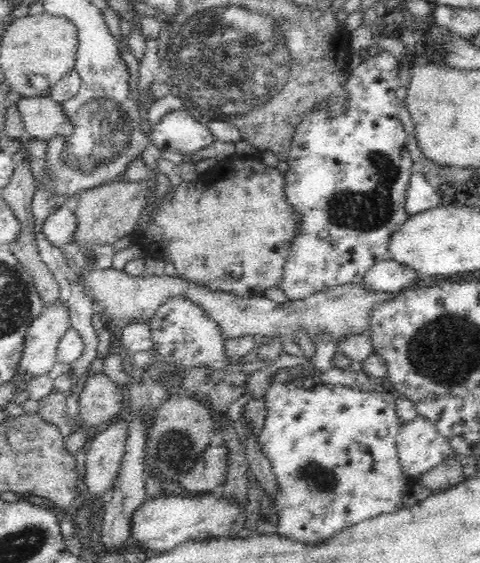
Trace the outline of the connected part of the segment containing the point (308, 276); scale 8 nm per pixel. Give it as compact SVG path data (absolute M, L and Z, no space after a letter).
M381 49L378 56L364 60L356 60L354 63L350 78L348 78L348 95L350 95L350 108L346 110L346 114L338 116L338 118L328 118L327 114L323 112L323 109L318 112L312 112L308 114L298 126L295 127L295 142L293 143L290 156L286 162L288 163L288 170L286 173L286 191L288 191L288 201L300 211L302 215L302 224L300 224L300 236L292 242L292 253L288 258L288 264L284 268L284 278L280 280L278 288L284 292L286 298L290 301L296 301L305 299L307 296L316 292L322 292L330 287L336 285L343 285L344 283L361 283L365 274L379 262L390 258L390 240L392 240L392 234L396 232L410 217L405 211L405 194L410 182L411 175L414 172L414 165L412 158L410 158L410 152L408 151L408 140L410 136L410 126L408 124L407 117L405 115L404 101L400 100L398 96L398 88L400 88L400 82L398 82L398 72L400 59L386 51Z

